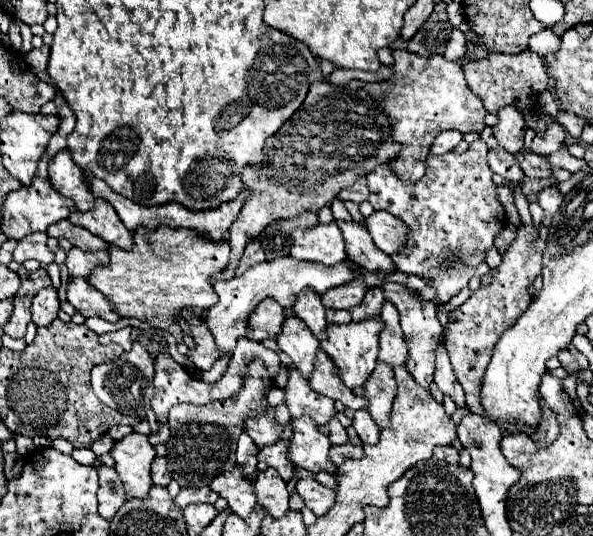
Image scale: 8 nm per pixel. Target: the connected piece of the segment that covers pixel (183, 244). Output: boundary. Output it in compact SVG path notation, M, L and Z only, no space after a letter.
M158 227L156 231L138 229L134 233L134 249L122 251L118 247L110 247L110 265L98 267L88 277L88 283L100 289L124 317L148 321L182 341L184 331L178 323L180 311L186 307L210 309L210 305L214 305L210 277L228 267L230 243L214 243L192 229Z

